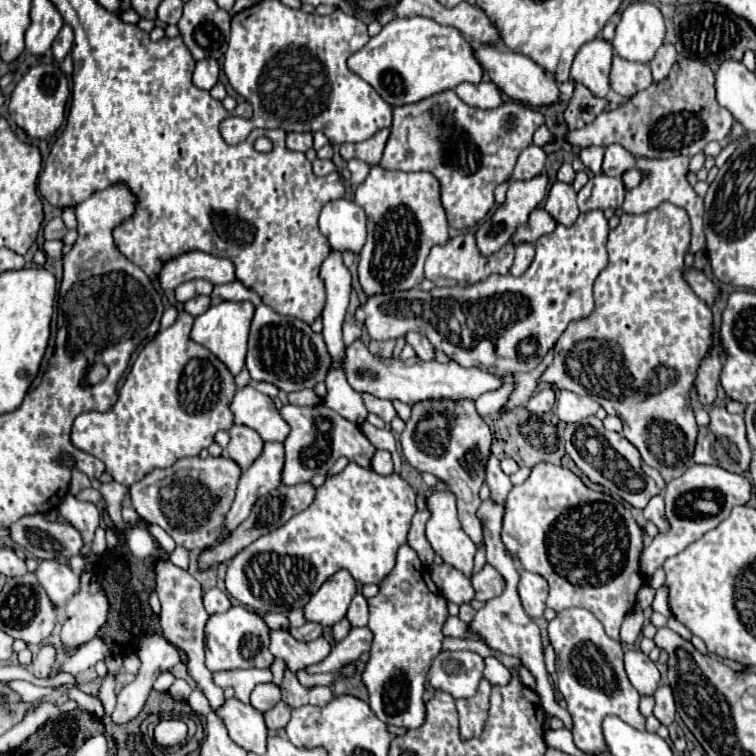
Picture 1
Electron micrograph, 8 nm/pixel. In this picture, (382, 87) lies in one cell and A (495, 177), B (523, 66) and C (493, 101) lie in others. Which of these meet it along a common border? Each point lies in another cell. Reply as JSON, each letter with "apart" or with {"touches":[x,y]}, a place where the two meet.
{"A":{"touches":[424,98]},"B":{"touches":[478,59]},"C":{"touches":[467,82]}}

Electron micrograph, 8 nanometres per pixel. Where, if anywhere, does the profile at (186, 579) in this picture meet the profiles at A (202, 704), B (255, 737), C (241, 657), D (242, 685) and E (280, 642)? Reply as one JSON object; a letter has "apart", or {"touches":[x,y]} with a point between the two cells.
{"A":{"touches":[205,697]},"B":{"touches":[221,706]},"C":{"touches":[205,647]},"D":{"touches":[216,683]},"E":"apart"}

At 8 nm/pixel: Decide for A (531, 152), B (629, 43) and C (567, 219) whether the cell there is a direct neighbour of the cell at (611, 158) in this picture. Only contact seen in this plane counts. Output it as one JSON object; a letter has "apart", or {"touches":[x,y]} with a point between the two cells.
{"A":"apart","B":"apart","C":"apart"}

